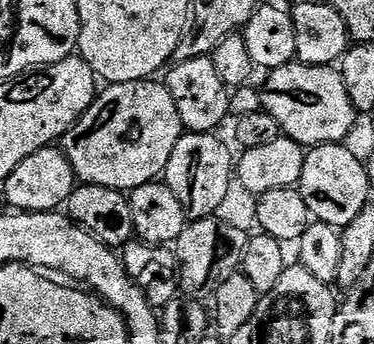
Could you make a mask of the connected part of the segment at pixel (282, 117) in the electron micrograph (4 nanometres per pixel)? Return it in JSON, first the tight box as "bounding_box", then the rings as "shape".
{"bounding_box":[261,61,357,149],"shape":[[[298,61],[270,72],[267,80],[261,84],[262,110],[267,111],[277,120],[280,132],[286,138],[300,143],[304,149],[320,147],[326,143],[343,143],[346,135],[355,127],[357,112],[349,93],[345,90],[345,81],[334,66],[310,67]]]}

